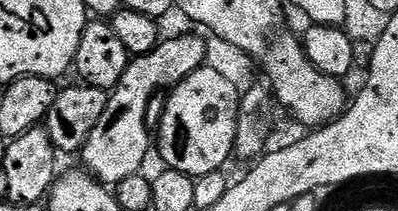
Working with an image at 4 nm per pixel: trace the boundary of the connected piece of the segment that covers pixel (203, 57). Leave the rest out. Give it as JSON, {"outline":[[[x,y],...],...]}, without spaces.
{"outline":[[[199,35],[164,38],[149,53],[134,56],[119,84],[108,94],[101,121],[97,121],[93,133],[89,133],[89,141],[81,152],[82,166],[104,185],[114,185],[125,181],[125,177],[140,174],[144,170],[147,150],[153,147],[152,132],[151,135],[147,132],[147,110],[151,107],[151,98],[158,91],[174,89],[207,62],[207,43]]]}

